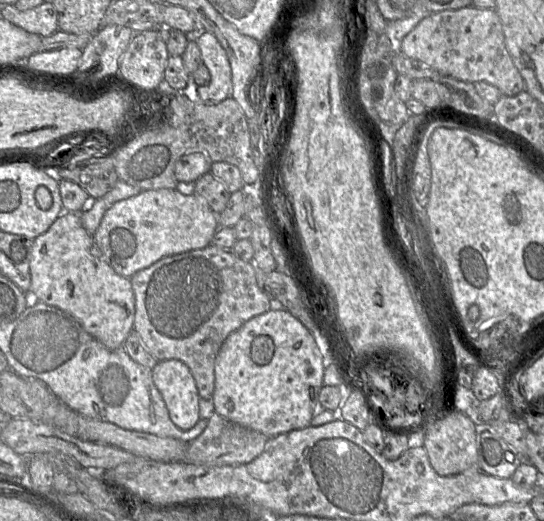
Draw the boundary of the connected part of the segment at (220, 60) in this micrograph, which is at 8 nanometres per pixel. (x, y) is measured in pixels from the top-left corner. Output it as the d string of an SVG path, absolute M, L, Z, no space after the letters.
M198 31L194 34L194 39L200 48L202 61L209 69L211 80L208 85L191 86L193 95L207 105L216 105L231 97L232 92L232 70L225 49L222 47L218 39L210 32Z

